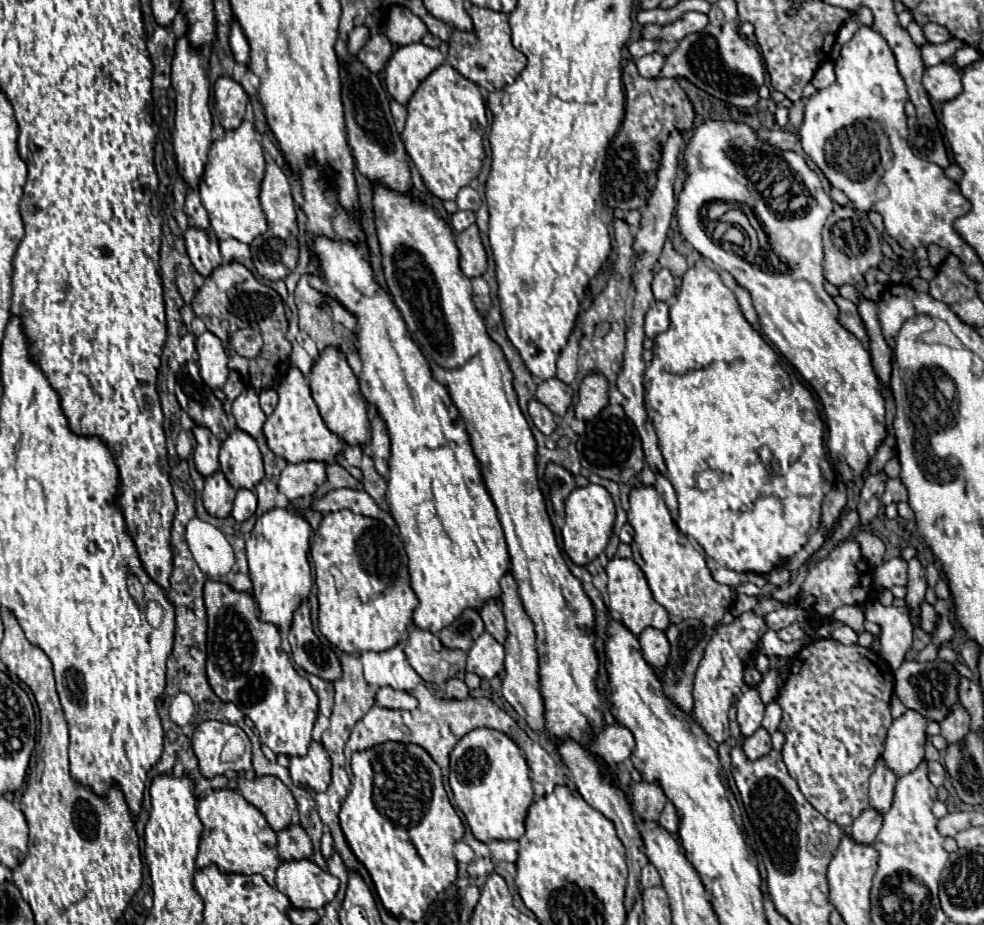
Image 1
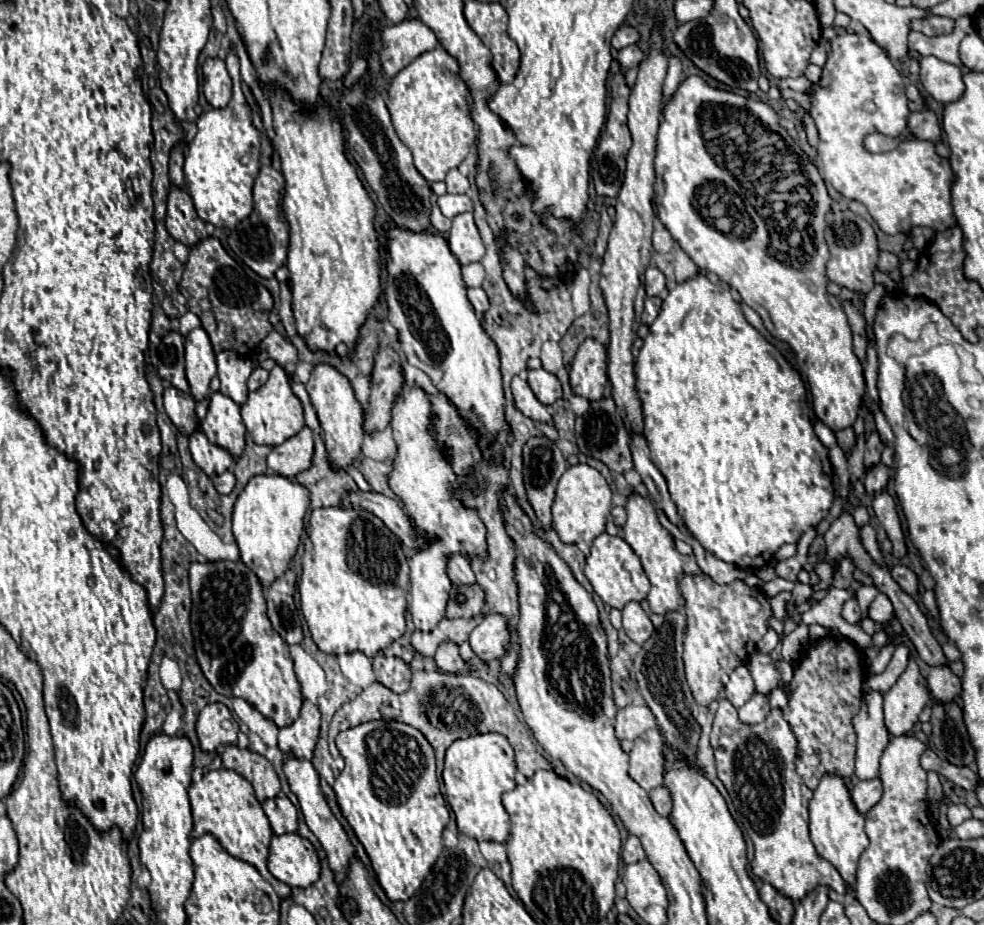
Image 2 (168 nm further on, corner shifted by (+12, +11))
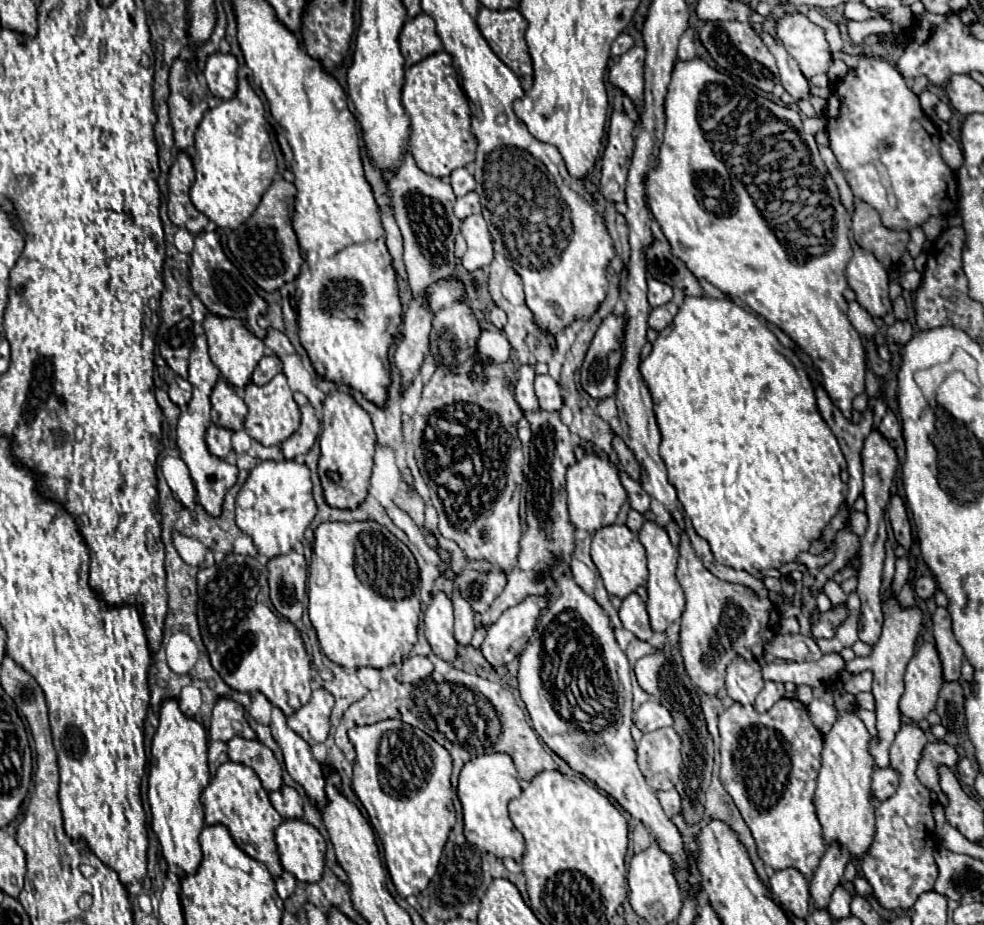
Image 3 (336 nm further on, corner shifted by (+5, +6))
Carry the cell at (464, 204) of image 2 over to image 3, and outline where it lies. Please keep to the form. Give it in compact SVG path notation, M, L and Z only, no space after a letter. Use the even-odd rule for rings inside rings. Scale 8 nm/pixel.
M469 192L461 198L457 198L457 202L455 202L457 218L463 220L463 218L467 218L471 214L479 214L479 212L481 212L481 204L479 204L479 196L475 192Z

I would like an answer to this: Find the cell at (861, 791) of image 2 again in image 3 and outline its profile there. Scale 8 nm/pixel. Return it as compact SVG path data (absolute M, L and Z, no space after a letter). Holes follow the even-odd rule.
M893 766L887 768L875 768L873 772L873 794L877 800L887 800L895 794L899 786L899 774L893 770Z

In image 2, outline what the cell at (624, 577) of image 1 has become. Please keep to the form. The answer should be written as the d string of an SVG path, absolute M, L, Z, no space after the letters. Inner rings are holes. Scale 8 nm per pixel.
M602 533L594 539L590 557L586 559L584 569L590 585L594 587L594 593L610 607L622 611L626 603L638 601L642 603L646 599L646 593L650 591L650 581L640 565L640 559L632 551L632 547L622 537L612 537L608 533Z

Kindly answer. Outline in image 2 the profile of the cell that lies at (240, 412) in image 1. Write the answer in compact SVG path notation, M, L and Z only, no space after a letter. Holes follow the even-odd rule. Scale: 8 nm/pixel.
M222 351L216 355L218 377L220 377L220 393L236 401L238 405L246 403L248 387L246 381L254 369L250 359L238 357L234 351Z

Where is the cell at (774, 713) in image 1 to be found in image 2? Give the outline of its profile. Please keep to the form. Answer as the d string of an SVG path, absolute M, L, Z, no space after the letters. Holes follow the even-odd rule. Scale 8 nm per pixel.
M754 653L748 657L746 667L756 683L756 691L762 695L772 693L780 683L780 673L774 669L774 659L770 655Z

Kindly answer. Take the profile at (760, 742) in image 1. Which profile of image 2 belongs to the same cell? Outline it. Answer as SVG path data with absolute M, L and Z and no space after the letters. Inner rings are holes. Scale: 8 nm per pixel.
M754 695L740 711L738 711L738 717L742 723L746 725L758 725L766 719L766 713L770 711L770 705L768 705L768 695Z

